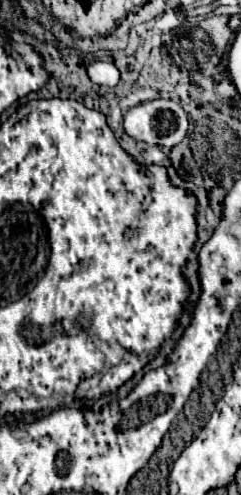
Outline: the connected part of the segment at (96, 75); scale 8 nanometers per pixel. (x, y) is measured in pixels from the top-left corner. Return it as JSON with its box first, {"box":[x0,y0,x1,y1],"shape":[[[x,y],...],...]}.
{"box":[87,61,119,87],"shape":[[[95,61],[89,65],[87,69],[91,81],[98,85],[107,85],[107,87],[115,87],[119,83],[119,69],[113,63],[105,63],[105,61]]]}

